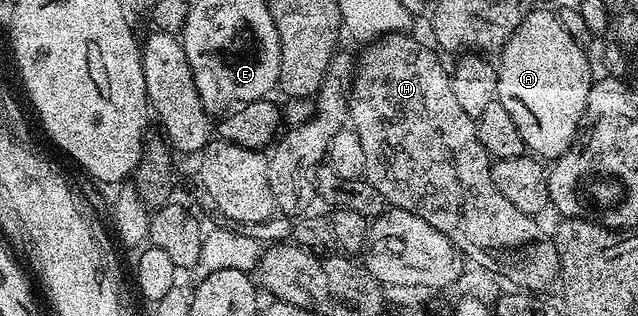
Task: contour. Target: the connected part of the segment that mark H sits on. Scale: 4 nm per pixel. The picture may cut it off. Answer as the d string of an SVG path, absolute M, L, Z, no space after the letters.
M393 33L389 37L370 42L364 48L367 50L361 55L358 54L357 57L355 77L351 81L349 94L349 125L355 130L357 139L361 139L361 148L365 150L365 179L373 187L377 187L377 191L381 191L381 195L385 195L388 206L413 211L413 215L425 219L425 223L429 223L429 227L437 227L437 231L441 231L441 235L448 237L463 252L464 258L470 264L472 261L473 264L480 265L483 269L496 269L501 276L508 277L515 284L513 286L524 285L522 288L527 291L549 288L551 284L556 284L559 275L559 256L555 250L554 240L549 236L548 230L546 233L535 222L538 220L532 214L517 211L517 207L513 207L513 203L509 203L509 199L505 199L505 195L501 195L501 191L497 191L497 183L493 183L491 174L492 158L488 157L485 147L481 147L481 139L477 139L476 118L465 115L465 110L457 103L457 95L453 95L448 66L443 66L441 59L443 57L431 45L432 50L411 36L407 33Z

